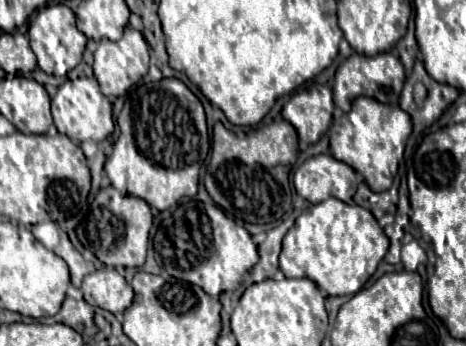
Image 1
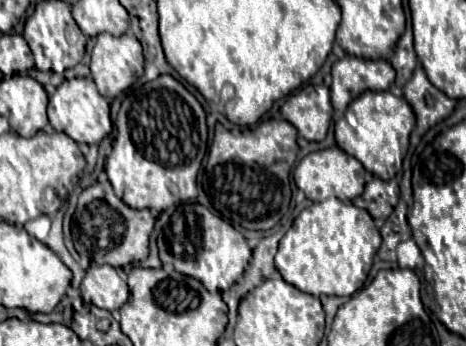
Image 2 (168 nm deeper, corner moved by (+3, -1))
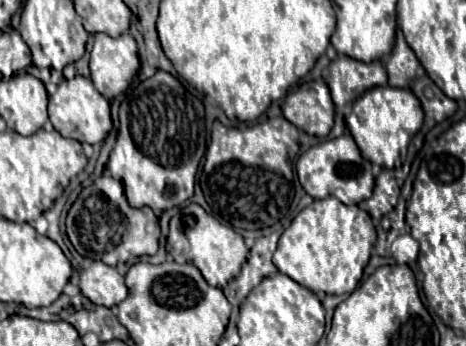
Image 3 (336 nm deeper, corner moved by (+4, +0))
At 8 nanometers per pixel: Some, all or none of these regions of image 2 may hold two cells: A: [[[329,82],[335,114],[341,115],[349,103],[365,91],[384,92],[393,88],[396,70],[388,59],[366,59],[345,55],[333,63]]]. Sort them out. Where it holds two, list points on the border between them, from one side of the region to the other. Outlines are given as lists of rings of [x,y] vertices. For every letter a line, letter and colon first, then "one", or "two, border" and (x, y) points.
A: one

